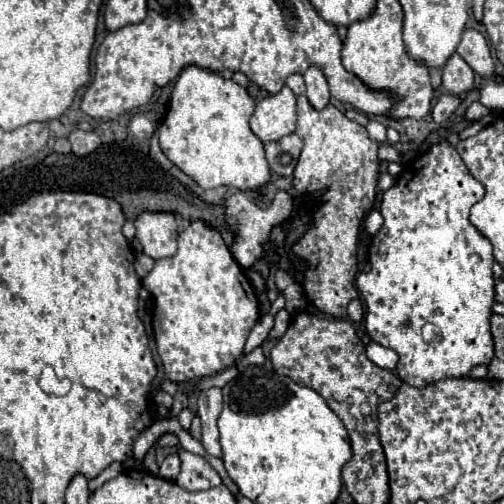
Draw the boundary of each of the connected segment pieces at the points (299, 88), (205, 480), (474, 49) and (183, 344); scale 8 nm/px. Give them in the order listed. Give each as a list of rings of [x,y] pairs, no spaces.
[[[289,75],[285,85],[295,93],[295,95],[303,95],[305,93],[305,81],[301,75]]]
[[[179,447],[179,457],[181,457],[181,473],[175,481],[181,487],[185,487],[187,491],[203,491],[221,485],[219,473],[201,455],[193,455],[183,447]]]
[[[465,29],[461,35],[461,43],[457,47],[457,53],[473,67],[475,73],[481,77],[489,77],[495,71],[495,63],[491,59],[491,51],[487,45],[487,39],[477,29]]]
[[[193,221],[179,233],[177,255],[155,261],[143,285],[155,297],[155,341],[171,381],[191,381],[217,375],[231,367],[243,353],[249,331],[259,321],[253,287],[219,231],[203,221]]]

